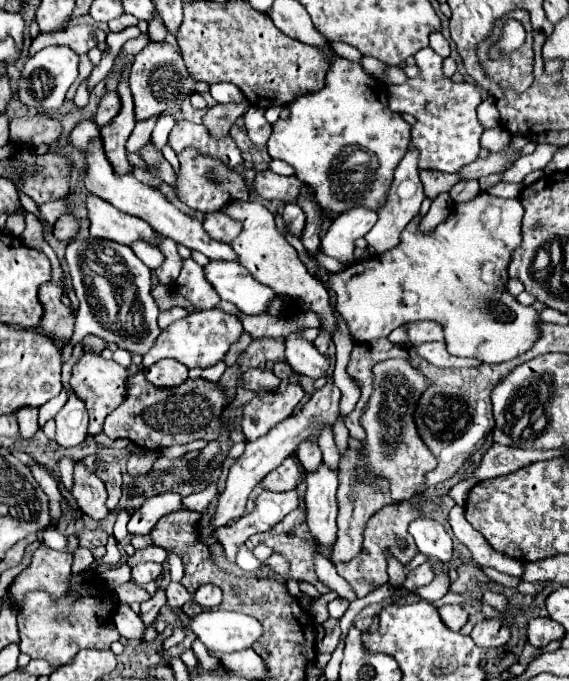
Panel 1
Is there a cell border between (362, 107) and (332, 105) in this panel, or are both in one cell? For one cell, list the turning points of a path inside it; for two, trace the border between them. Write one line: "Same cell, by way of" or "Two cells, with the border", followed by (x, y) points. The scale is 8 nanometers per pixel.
Same cell, by way of (337, 112)

